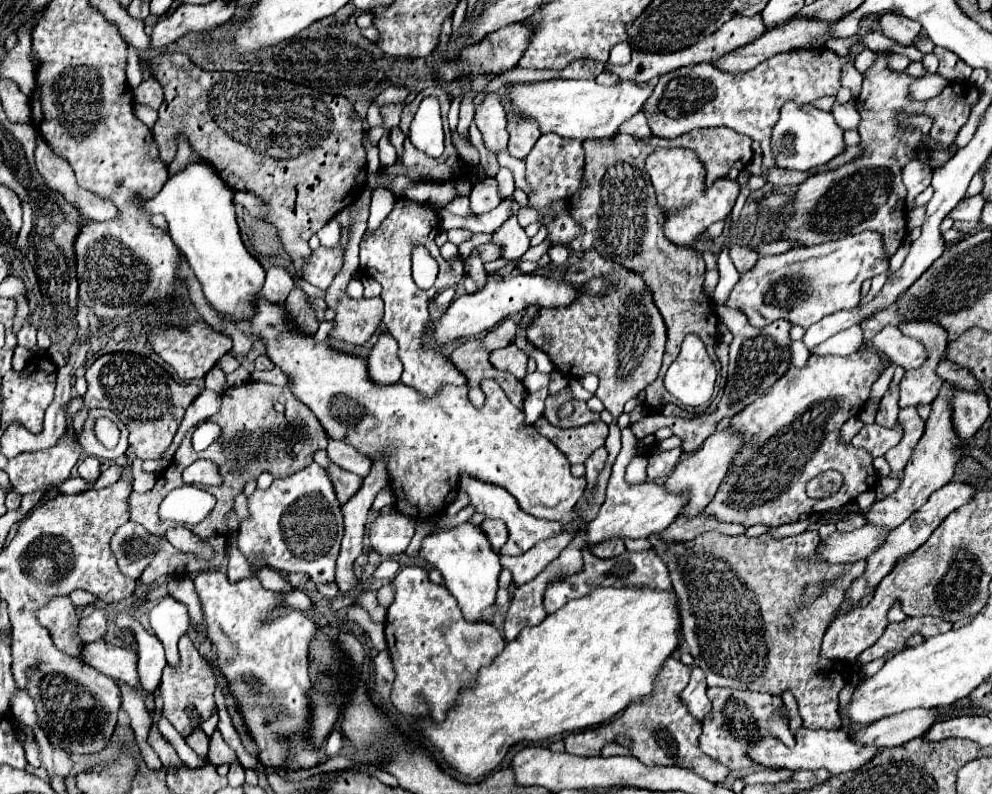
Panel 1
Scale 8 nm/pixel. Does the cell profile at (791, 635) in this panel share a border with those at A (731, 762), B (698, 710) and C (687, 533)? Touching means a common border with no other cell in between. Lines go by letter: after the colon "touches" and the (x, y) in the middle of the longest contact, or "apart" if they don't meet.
A: touches (745, 689)
B: touches (704, 675)
C: touches (698, 534)

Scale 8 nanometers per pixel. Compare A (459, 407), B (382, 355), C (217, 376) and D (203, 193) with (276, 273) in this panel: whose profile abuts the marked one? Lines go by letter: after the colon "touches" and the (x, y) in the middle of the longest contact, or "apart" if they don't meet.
A: touches (270, 300)
B: apart
C: apart
D: touches (263, 283)

